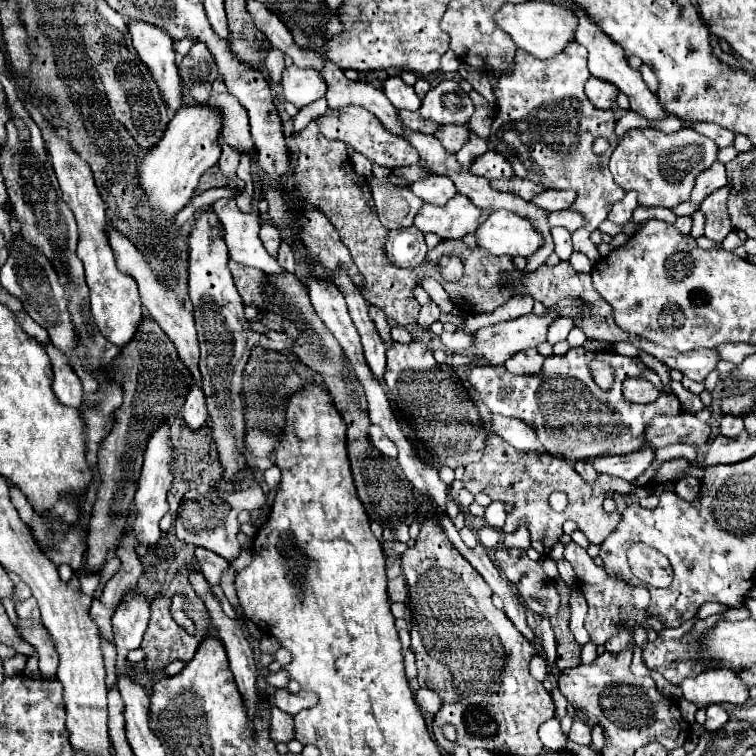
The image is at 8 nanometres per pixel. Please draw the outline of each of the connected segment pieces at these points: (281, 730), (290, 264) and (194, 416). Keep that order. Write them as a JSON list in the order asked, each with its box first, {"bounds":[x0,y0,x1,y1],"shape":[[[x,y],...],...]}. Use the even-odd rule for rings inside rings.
[{"bounds":[270,707,294,743],"shape":[[[274,707],[270,721],[270,737],[276,743],[288,743],[294,739],[294,721],[290,713],[284,713],[278,707]]]},{"bounds":[276,241,296,273],"shape":[[[282,241],[282,243],[280,243],[280,251],[278,251],[278,259],[276,259],[276,261],[278,261],[278,263],[280,263],[280,267],[282,267],[282,269],[286,269],[288,273],[292,273],[292,271],[294,271],[296,259],[294,259],[294,251],[292,251],[290,243],[286,243],[286,241]]]},{"bounds":[182,385,208,429],"shape":[[[194,385],[190,389],[184,409],[182,409],[182,415],[190,429],[200,429],[206,423],[208,411],[206,411],[206,401],[204,401],[204,391],[200,385]]]}]

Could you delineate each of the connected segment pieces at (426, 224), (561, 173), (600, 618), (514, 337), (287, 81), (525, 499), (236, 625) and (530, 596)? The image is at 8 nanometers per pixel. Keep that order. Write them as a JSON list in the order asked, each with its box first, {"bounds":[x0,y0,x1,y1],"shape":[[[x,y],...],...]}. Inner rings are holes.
[{"bounds":[414,195,486,239],"shape":[[[456,195],[444,207],[424,205],[414,219],[422,233],[438,233],[442,239],[462,239],[474,233],[486,219],[486,211],[476,207],[468,197]]]},{"bounds":[490,43,626,263],"shape":[[[570,43],[566,47],[566,53],[552,57],[552,59],[536,59],[536,57],[530,57],[530,53],[518,49],[514,61],[516,61],[514,71],[508,75],[502,75],[498,79],[498,85],[494,87],[496,117],[494,117],[492,131],[490,131],[492,147],[512,163],[518,177],[530,179],[538,185],[544,185],[546,189],[574,189],[578,193],[578,199],[572,205],[572,209],[582,213],[588,223],[576,233],[572,233],[574,251],[588,255],[588,259],[596,263],[600,259],[600,253],[596,245],[590,241],[590,233],[598,229],[598,225],[608,217],[608,211],[612,209],[612,205],[626,195],[626,191],[622,191],[620,185],[614,183],[612,173],[608,171],[608,159],[618,143],[616,133],[614,133],[616,117],[610,109],[604,111],[604,109],[594,107],[584,93],[584,83],[588,81],[590,71],[586,67],[586,49],[582,45]],[[598,137],[610,143],[610,149],[602,155],[596,155],[592,151],[592,145]]]},{"bounds":[564,541,654,645],"shape":[[[574,541],[566,545],[564,551],[566,561],[574,567],[578,585],[588,601],[588,615],[586,615],[586,629],[590,633],[590,637],[602,645],[606,643],[618,629],[618,623],[626,623],[628,629],[632,631],[635,625],[639,625],[644,629],[654,627],[654,623],[650,621],[650,617],[646,616],[646,607],[650,603],[650,593],[644,587],[628,587],[624,581],[610,577],[602,567],[598,567],[592,557],[586,553],[586,549],[582,549],[580,545],[576,545]]]},{"bounds":[472,309,558,365],"shape":[[[546,309],[544,315],[528,313],[528,315],[522,315],[522,317],[512,319],[512,321],[504,321],[504,323],[492,325],[492,327],[482,327],[482,329],[476,331],[476,343],[472,347],[472,355],[480,357],[480,359],[486,359],[492,365],[502,365],[512,355],[516,355],[524,349],[530,349],[530,347],[538,347],[540,343],[544,343],[546,335],[548,335],[548,327],[556,319],[558,319],[558,311]]]},{"bounds":[282,65,326,109],"shape":[[[296,65],[284,69],[282,89],[284,89],[284,99],[290,101],[296,109],[302,109],[326,95],[326,83],[318,75],[318,71],[300,69]]]},{"bounds":[464,435,644,555],"shape":[[[492,435],[486,443],[484,457],[478,463],[466,465],[464,471],[464,487],[470,493],[486,493],[494,501],[508,501],[514,503],[514,511],[508,515],[506,525],[502,527],[502,533],[512,533],[518,529],[518,523],[524,521],[530,535],[532,535],[532,547],[540,551],[542,555],[548,555],[552,545],[562,535],[562,523],[566,519],[572,519],[578,523],[580,531],[586,533],[590,543],[602,545],[602,541],[616,531],[616,525],[621,519],[618,512],[606,513],[602,509],[602,501],[606,497],[606,491],[620,491],[620,493],[644,493],[642,487],[634,487],[628,481],[622,481],[618,477],[610,475],[598,475],[596,481],[588,483],[584,481],[570,461],[546,453],[524,453],[516,451],[510,443],[502,441],[502,437]],[[554,491],[564,491],[568,495],[568,507],[562,513],[556,513],[548,505],[548,495]]]},{"bounds":[188,571,258,717],"shape":[[[190,571],[188,577],[190,577],[190,583],[192,583],[196,595],[204,601],[204,607],[206,607],[206,611],[208,611],[208,615],[210,615],[210,621],[212,621],[212,625],[216,627],[218,637],[222,639],[222,643],[224,643],[224,647],[226,647],[228,661],[230,661],[230,669],[232,669],[232,673],[234,673],[236,685],[238,685],[242,697],[244,697],[244,703],[246,703],[246,707],[248,707],[250,717],[254,717],[254,715],[256,715],[256,705],[258,705],[258,693],[256,693],[256,675],[258,675],[258,671],[256,671],[256,661],[254,661],[254,657],[252,657],[250,643],[248,643],[248,639],[246,639],[246,635],[244,635],[244,623],[238,621],[238,619],[230,619],[230,617],[222,611],[220,601],[214,597],[214,593],[212,593],[212,589],[210,589],[210,583],[206,581],[206,577],[202,577],[202,573]]]},{"bounds":[496,549,560,617],"shape":[[[496,549],[496,563],[504,577],[518,589],[522,603],[542,615],[554,617],[558,613],[560,595],[554,581],[542,571],[538,561],[532,561],[524,549]]]}]

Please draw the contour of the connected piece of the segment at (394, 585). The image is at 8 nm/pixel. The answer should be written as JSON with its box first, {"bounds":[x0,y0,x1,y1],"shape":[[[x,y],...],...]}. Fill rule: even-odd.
{"bounds":[388,577,408,601],"shape":[[[404,577],[388,579],[388,595],[390,595],[390,601],[406,601],[408,599],[408,589],[406,589]]]}

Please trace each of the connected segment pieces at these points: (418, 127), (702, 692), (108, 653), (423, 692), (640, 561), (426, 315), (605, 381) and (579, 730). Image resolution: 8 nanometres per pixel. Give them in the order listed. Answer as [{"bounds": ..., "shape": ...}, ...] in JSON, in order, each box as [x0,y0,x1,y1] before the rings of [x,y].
[{"bounds":[400,111,438,133],"shape":[[[400,111],[400,117],[402,117],[402,123],[406,125],[406,129],[410,131],[420,131],[420,133],[436,133],[438,131],[438,123],[434,121],[426,121],[422,119],[422,115],[418,111]]]},{"bounds":[680,667,748,707],"shape":[[[728,667],[706,669],[692,679],[684,679],[680,687],[682,695],[698,707],[708,707],[712,703],[744,705],[748,701],[746,685]]]},{"bounds":[101,637,116,688],"shape":[[[101,637],[101,651],[104,655],[104,667],[106,667],[106,685],[111,688],[116,682],[115,665],[116,665],[116,649],[110,641],[104,641]]]},{"bounds":[416,689,442,713],"shape":[[[418,689],[416,691],[416,703],[424,709],[424,711],[428,711],[428,713],[438,713],[438,709],[442,707],[442,701],[440,701],[440,697],[438,697],[438,693],[436,691],[432,691],[432,689]]]},{"bounds":[628,543,672,587],"shape":[[[630,543],[628,552],[631,571],[642,583],[652,587],[668,587],[672,583],[670,561],[644,543]]]},{"bounds":[418,303,440,327],"shape":[[[426,303],[426,305],[422,305],[422,309],[420,309],[420,315],[418,315],[418,323],[422,325],[422,327],[430,327],[434,321],[438,321],[440,319],[440,309],[438,309],[438,305],[434,305],[434,303]]]},{"bounds":[590,361,614,389],"shape":[[[592,361],[590,369],[592,369],[592,373],[594,373],[594,381],[596,381],[602,389],[610,389],[610,385],[612,385],[612,381],[614,381],[612,369],[610,369],[606,363],[602,363],[602,361]]]},{"bounds":[568,715,592,745],"shape":[[[576,715],[576,717],[574,717],[574,723],[572,723],[572,729],[570,729],[570,733],[568,733],[568,739],[574,741],[574,743],[578,743],[578,745],[590,745],[590,743],[592,743],[590,733],[592,733],[592,727],[590,727],[588,723],[584,723],[584,721]]]}]

